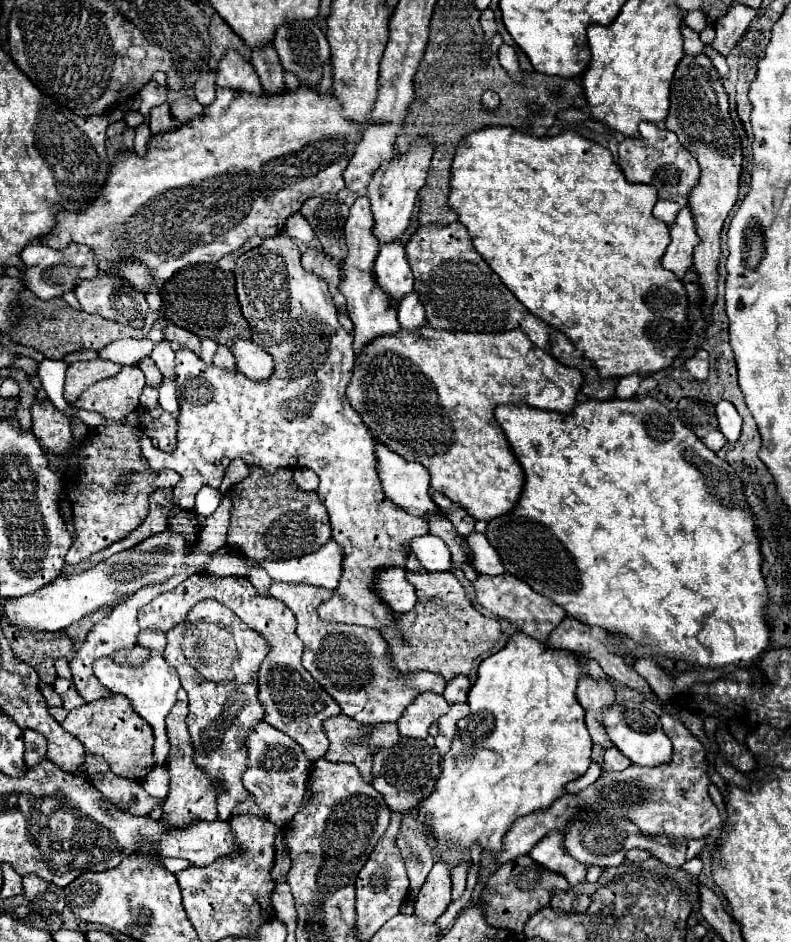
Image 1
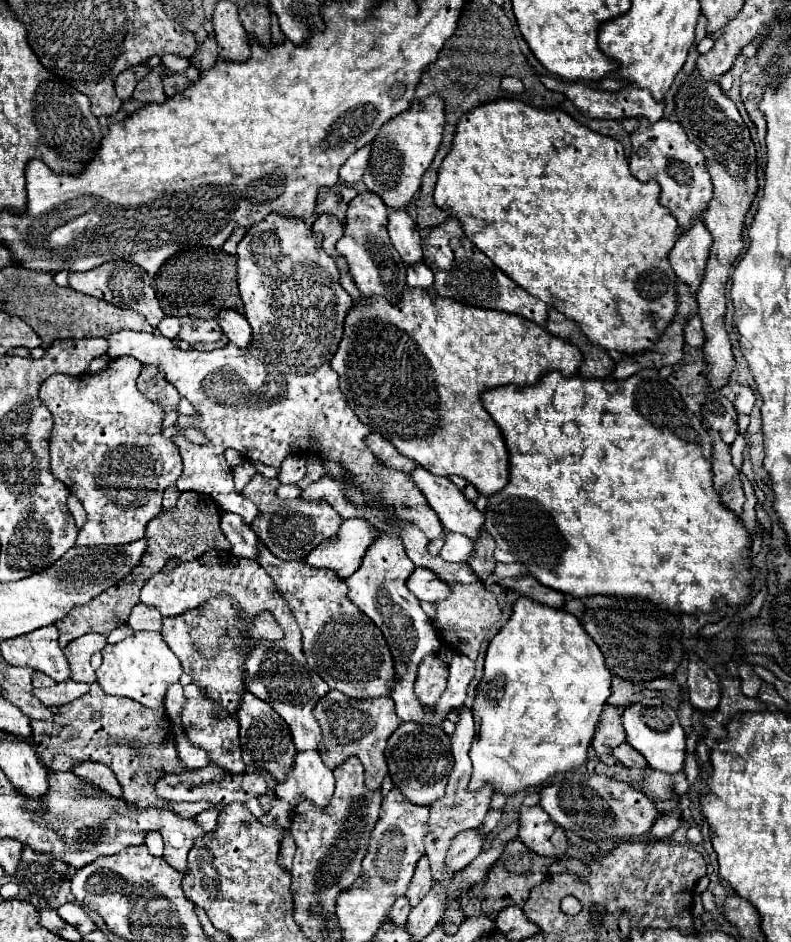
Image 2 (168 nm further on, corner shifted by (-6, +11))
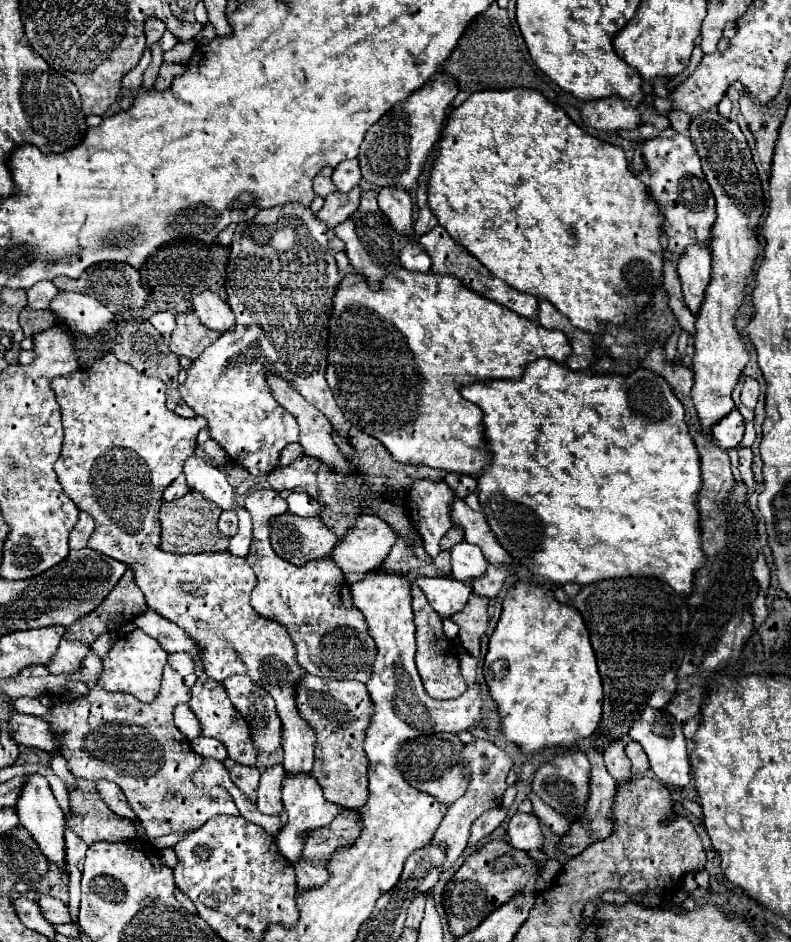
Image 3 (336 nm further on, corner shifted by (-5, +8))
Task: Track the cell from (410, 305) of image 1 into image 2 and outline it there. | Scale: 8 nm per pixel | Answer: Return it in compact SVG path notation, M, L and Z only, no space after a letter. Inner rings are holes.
M421 261L421 265L407 267L407 285L415 289L429 289L433 285L433 273L427 269L425 261Z

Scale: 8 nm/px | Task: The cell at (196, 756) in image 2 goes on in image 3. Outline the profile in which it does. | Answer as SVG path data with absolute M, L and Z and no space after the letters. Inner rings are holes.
M204 736L192 738L190 746L202 758L212 758L212 760L218 760L218 762L226 760L226 748L218 740L214 740L214 738L204 738Z

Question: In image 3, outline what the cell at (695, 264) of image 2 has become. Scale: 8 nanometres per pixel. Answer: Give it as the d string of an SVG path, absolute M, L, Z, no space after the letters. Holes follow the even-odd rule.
M690 244L690 248L686 248L686 252L676 260L684 302L694 314L698 314L706 284L710 280L710 264L712 258L706 244Z

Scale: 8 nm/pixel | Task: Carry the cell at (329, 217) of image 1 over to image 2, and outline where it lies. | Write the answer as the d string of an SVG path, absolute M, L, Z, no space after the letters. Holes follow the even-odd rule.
M337 183L333 187L323 187L317 195L317 215L331 213L345 221L345 211L349 201L357 195L357 191L345 183Z

